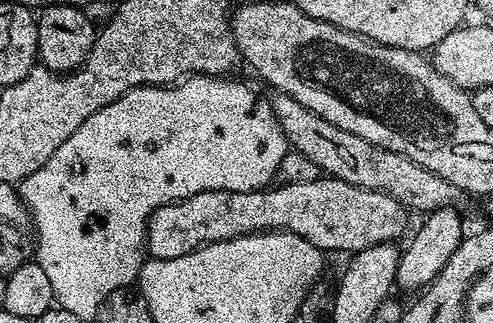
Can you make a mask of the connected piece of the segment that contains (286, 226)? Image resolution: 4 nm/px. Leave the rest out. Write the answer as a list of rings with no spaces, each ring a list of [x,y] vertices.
[[[321,175],[310,183],[290,183],[289,185],[276,183],[271,187],[254,191],[207,189],[198,191],[198,195],[190,195],[181,201],[159,205],[154,210],[152,218],[148,220],[146,253],[149,258],[178,259],[178,255],[190,255],[190,251],[201,249],[203,245],[210,243],[218,243],[251,233],[287,231],[306,239],[306,243],[314,243],[314,247],[322,251],[333,249],[336,253],[355,255],[361,253],[366,247],[395,242],[397,240],[395,237],[400,237],[404,233],[404,224],[408,221],[407,216],[409,217],[409,214],[404,206],[399,205],[390,195],[354,187],[350,183],[338,180],[337,177],[327,175]]]

